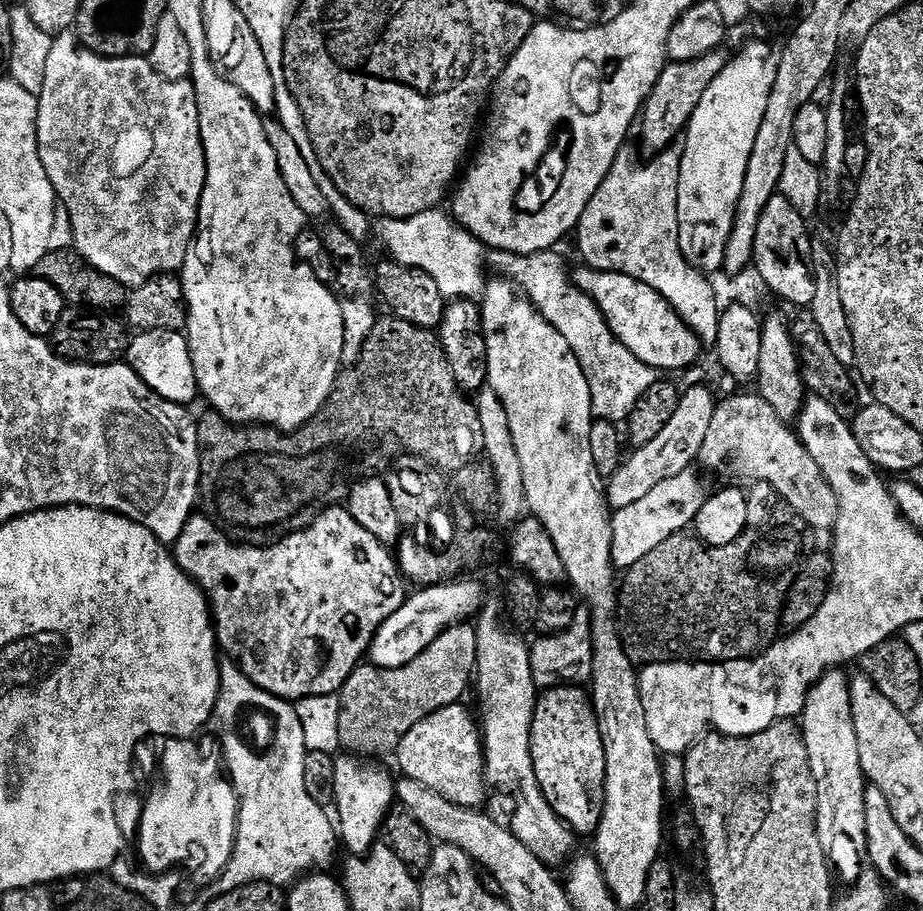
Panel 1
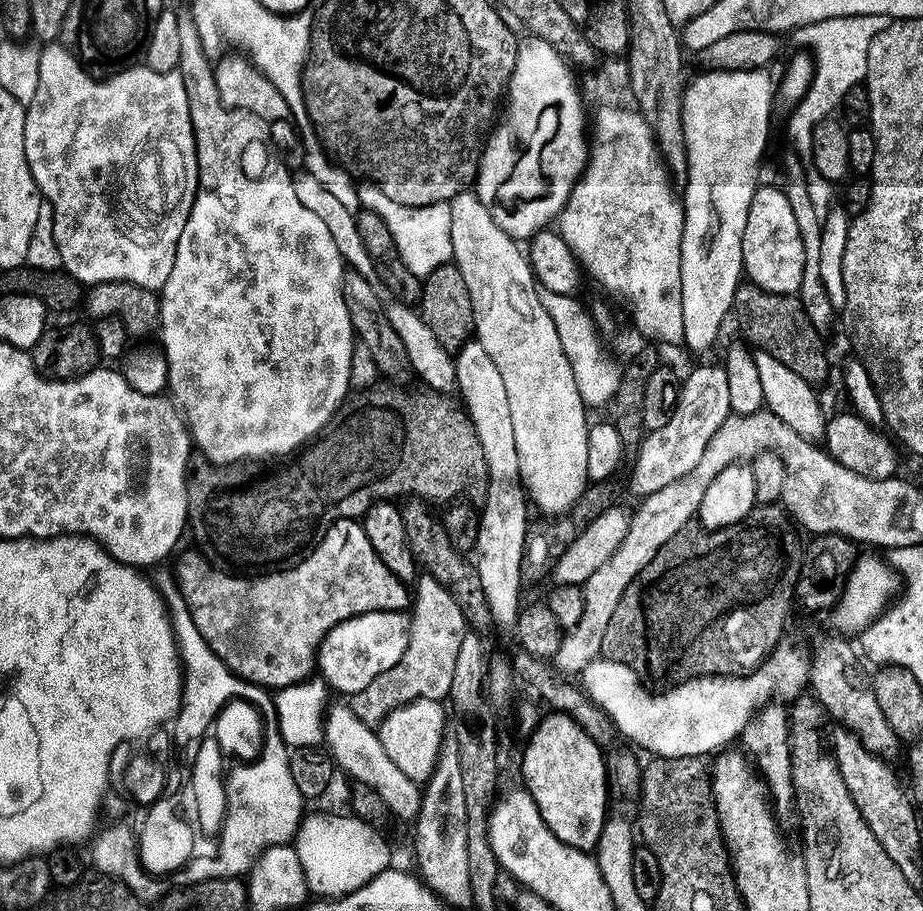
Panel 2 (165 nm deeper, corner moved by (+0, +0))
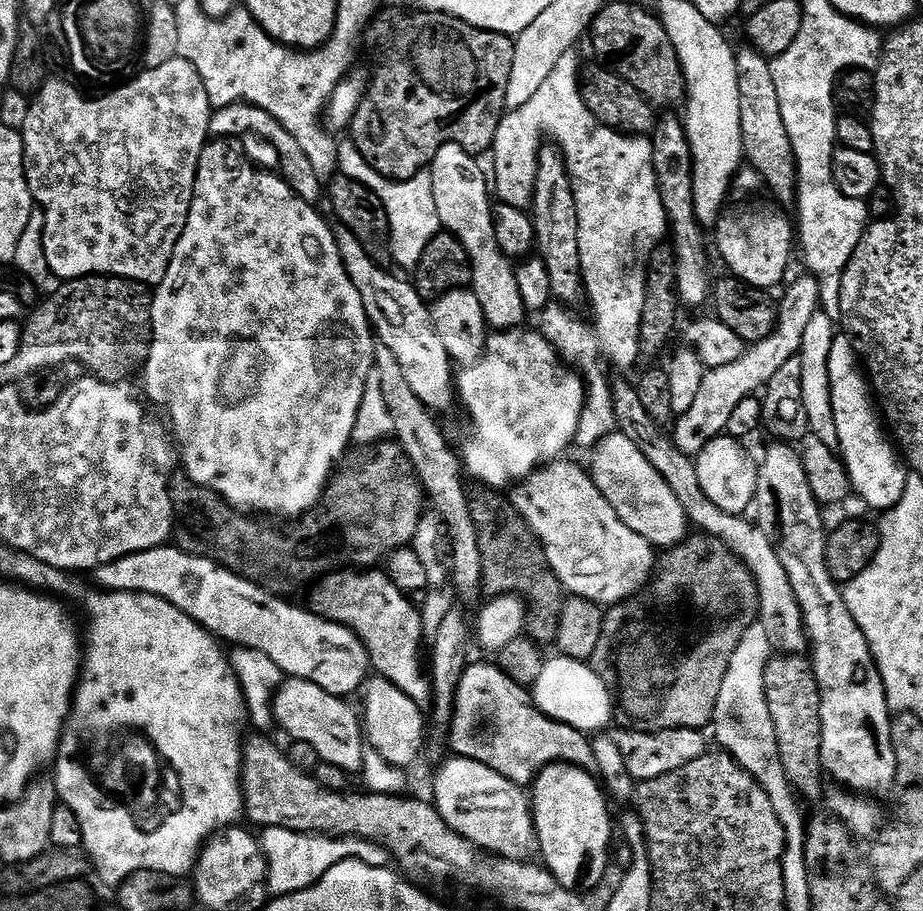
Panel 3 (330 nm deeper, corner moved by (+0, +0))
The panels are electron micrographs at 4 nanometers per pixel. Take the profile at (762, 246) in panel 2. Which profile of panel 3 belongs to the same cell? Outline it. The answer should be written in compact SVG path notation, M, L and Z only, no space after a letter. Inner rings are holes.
M752 200L749 202L749 204L736 204L731 208L731 206L725 207L723 211L721 211L720 219L716 221L714 225L714 231L716 231L716 244L714 240L714 248L716 251L716 248L718 251L720 251L720 256L722 259L724 259L724 264L729 273L731 273L732 276L736 277L739 280L743 280L746 285L751 285L752 288L756 290L769 290L768 288L772 288L775 286L776 283L779 282L780 279L783 278L784 275L788 272L788 263L792 260L792 246L794 250L794 224L791 220L788 221L789 214L783 207L780 206L780 204L776 202L770 202L770 204L763 204L760 200Z

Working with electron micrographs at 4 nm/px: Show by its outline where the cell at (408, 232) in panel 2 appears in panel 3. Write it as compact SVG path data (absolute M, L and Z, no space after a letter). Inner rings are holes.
M351 139L339 141L336 150L336 162L343 175L362 182L384 204L384 209L390 222L390 243L392 243L392 259L409 270L415 269L417 262L422 258L423 251L432 239L442 230L438 218L438 206L434 206L434 186L432 185L431 171L425 170L408 180L389 180L378 170L374 170L362 158Z

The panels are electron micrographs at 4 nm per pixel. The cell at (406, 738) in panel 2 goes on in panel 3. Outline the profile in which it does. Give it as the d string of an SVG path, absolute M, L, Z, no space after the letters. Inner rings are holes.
M379 674L367 681L362 708L362 727L371 751L376 752L395 768L411 769L410 766L420 756L424 748L424 715L425 709L419 708L414 701L406 698L398 686L394 686Z

